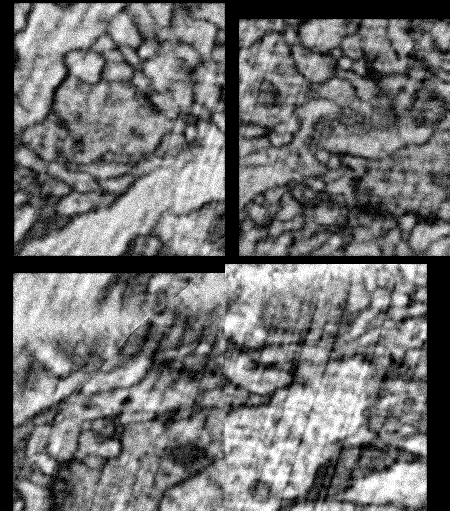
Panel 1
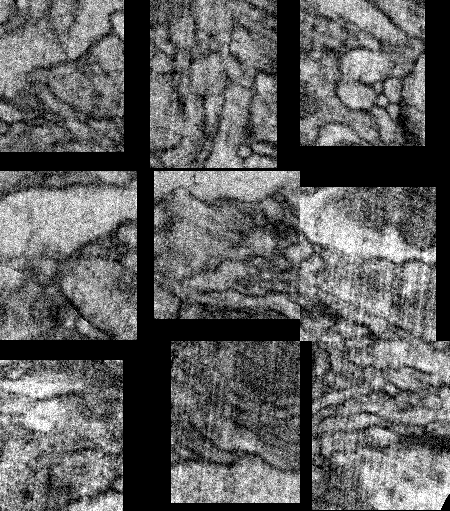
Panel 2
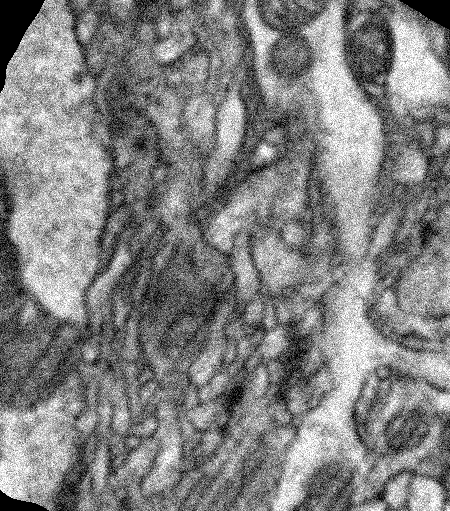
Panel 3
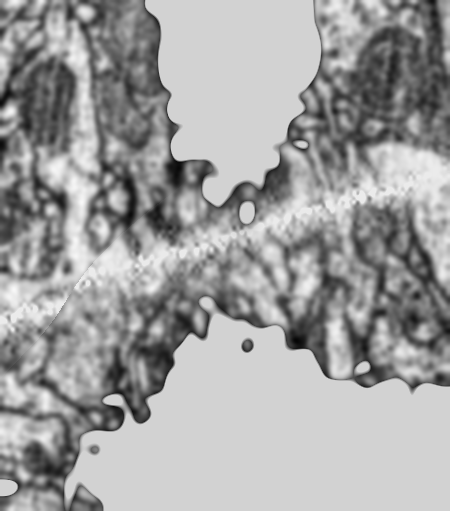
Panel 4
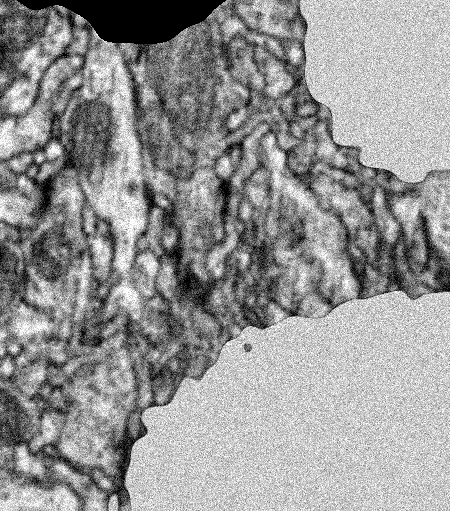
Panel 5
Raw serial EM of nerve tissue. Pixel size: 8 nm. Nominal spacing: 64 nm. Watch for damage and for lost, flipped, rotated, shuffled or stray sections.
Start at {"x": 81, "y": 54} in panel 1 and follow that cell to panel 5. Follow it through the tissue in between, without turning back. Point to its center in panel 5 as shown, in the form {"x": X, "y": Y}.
{"x": 53, "y": 422}

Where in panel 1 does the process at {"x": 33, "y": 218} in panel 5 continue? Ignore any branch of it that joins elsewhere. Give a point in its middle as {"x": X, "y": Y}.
{"x": 323, "y": 35}

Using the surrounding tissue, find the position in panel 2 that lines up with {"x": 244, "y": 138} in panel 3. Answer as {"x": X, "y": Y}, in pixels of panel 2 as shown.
{"x": 60, "y": 367}

